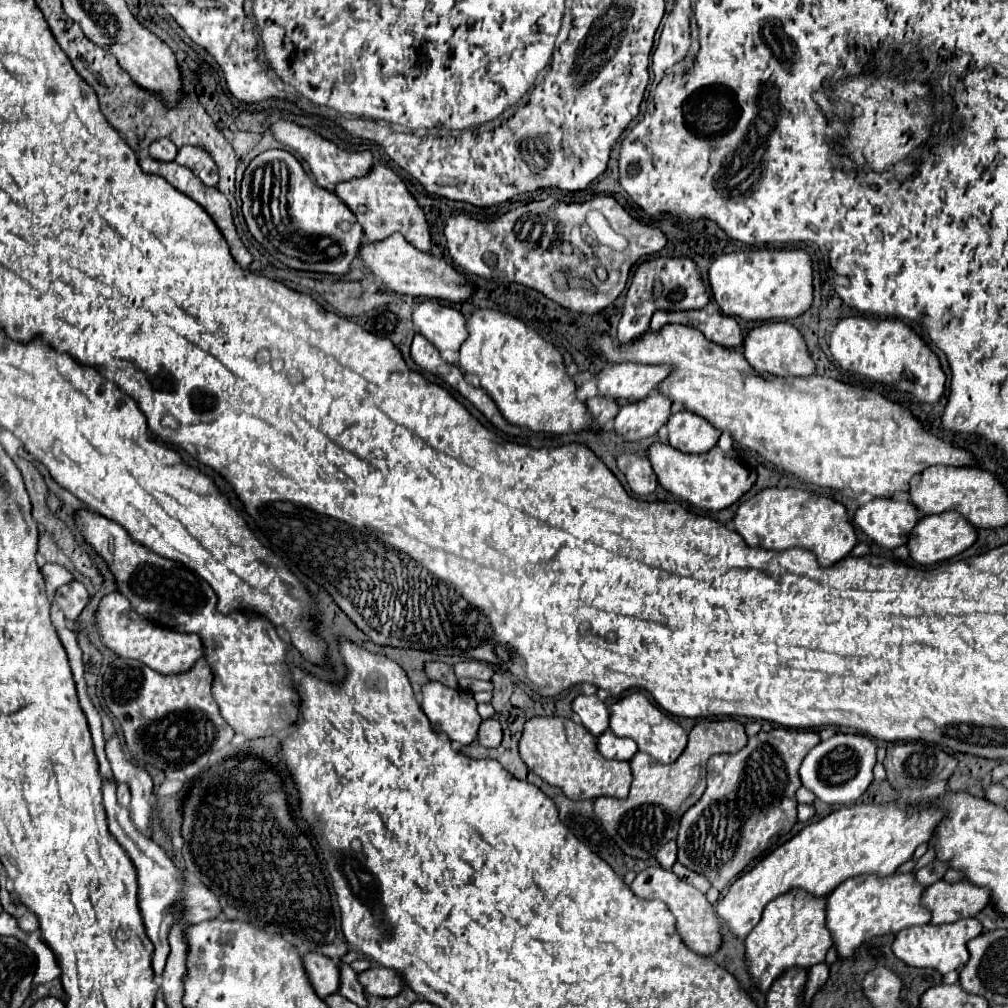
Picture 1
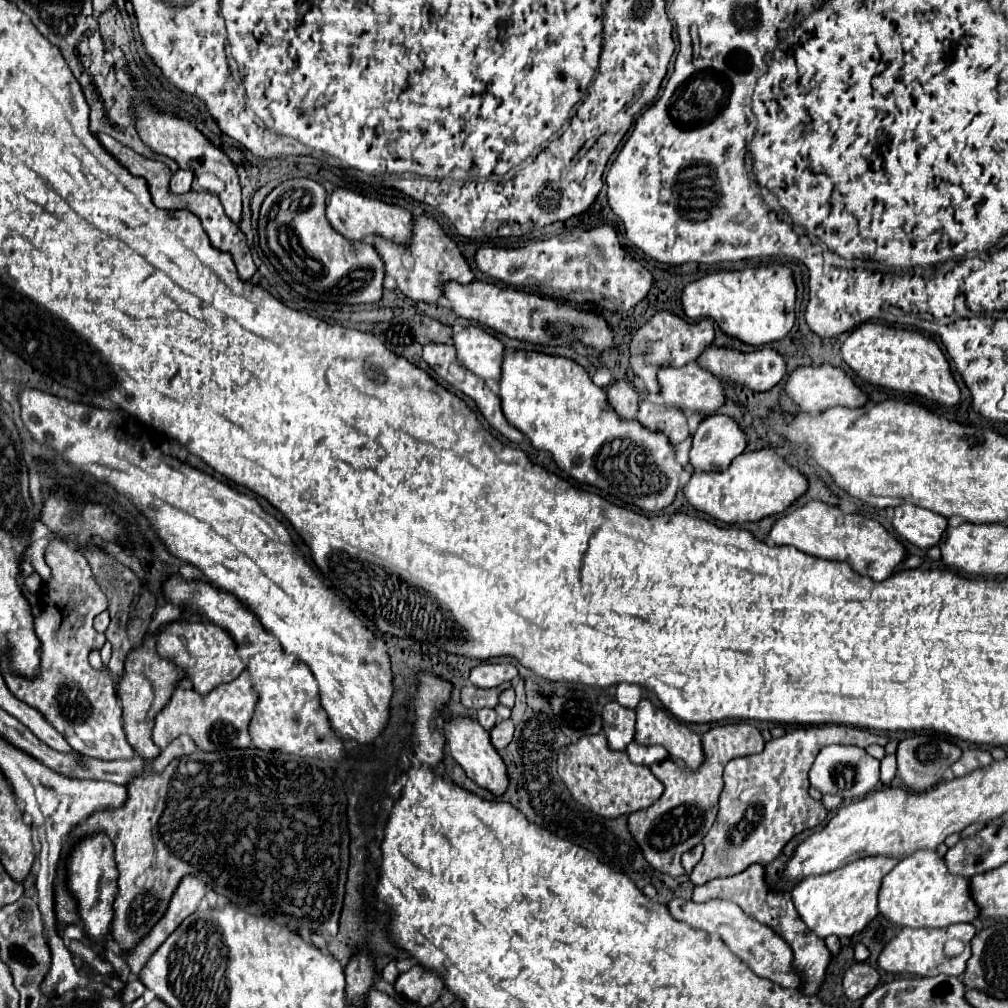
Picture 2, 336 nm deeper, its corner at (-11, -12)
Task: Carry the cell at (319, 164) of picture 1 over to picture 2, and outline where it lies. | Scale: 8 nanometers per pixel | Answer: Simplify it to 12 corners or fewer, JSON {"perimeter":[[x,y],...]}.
{"perimeter":[[336,188],[326,218],[348,240],[376,234],[408,246],[414,218],[400,206]]}

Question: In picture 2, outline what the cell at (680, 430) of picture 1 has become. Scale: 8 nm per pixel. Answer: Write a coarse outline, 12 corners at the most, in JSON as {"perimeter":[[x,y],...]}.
{"perimeter":[[710,414],[694,434],[690,464],[720,472],[748,440],[736,420]]}

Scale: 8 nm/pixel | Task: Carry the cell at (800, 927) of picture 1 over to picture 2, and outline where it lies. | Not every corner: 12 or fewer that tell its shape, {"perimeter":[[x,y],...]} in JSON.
{"perimeter":[[868,856],[792,890],[820,938],[854,936],[878,914],[900,858]]}

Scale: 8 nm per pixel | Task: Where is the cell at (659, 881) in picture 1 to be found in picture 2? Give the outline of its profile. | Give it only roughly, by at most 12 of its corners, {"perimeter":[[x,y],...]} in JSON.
{"perimeter":[[726,900],[668,910],[766,980],[800,988],[788,942]]}

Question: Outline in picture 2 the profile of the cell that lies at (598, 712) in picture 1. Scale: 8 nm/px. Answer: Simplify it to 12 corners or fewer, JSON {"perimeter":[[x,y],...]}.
{"perimeter":[[614,700],[602,720],[612,750],[634,740],[634,710]]}

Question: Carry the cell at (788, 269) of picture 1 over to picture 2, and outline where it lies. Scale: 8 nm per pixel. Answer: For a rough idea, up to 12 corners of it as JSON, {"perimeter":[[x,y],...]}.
{"perimeter":[[786,266],[714,272],[682,290],[690,320],[712,318],[750,346],[794,326]]}

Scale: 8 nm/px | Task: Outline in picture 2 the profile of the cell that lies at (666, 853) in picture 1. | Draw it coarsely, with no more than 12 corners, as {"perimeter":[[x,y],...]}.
{"perimeter":[[694,846],[682,856],[682,866],[690,874],[700,862],[704,846]]}

